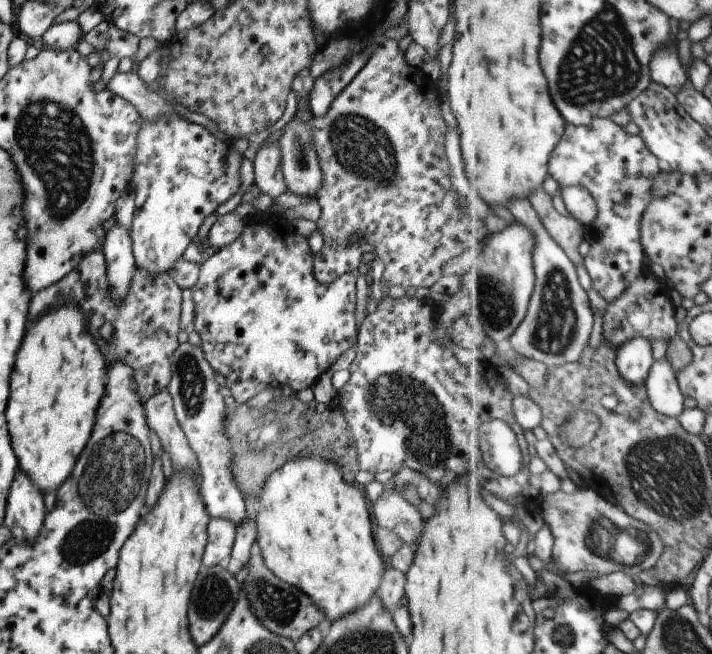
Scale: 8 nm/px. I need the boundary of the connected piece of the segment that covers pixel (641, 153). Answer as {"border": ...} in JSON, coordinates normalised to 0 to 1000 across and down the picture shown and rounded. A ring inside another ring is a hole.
{"border":[[[837,180],[827,193],[796,190],[792,209],[777,231],[771,252],[772,269],[788,287],[803,286],[808,280],[824,286],[837,303],[841,330],[833,343],[838,367],[831,373],[820,401],[833,427],[836,443],[853,462],[865,460],[897,424],[904,419],[904,372],[900,370],[900,338],[916,307],[920,272],[933,258],[927,242],[912,229],[900,206],[882,205],[875,188],[864,190],[865,180]]]}

